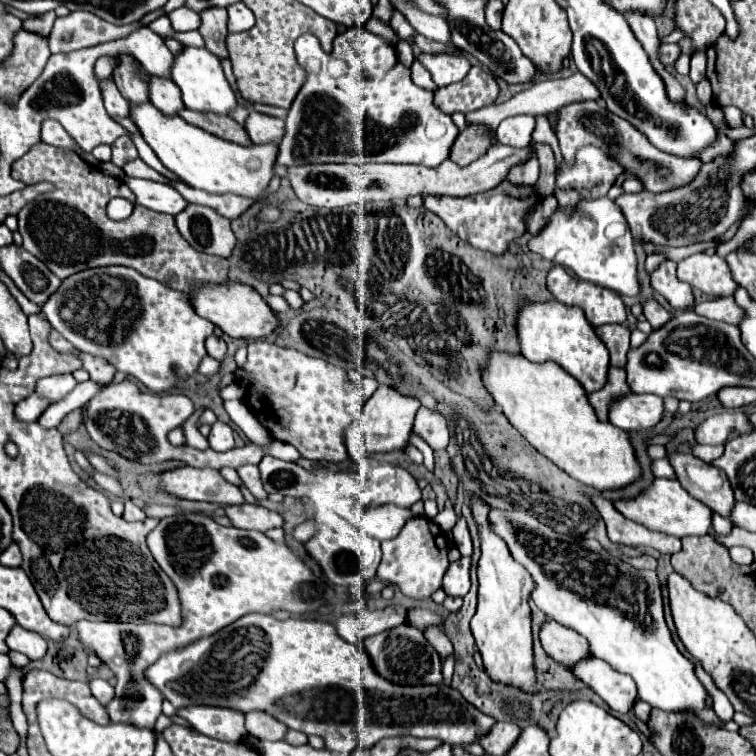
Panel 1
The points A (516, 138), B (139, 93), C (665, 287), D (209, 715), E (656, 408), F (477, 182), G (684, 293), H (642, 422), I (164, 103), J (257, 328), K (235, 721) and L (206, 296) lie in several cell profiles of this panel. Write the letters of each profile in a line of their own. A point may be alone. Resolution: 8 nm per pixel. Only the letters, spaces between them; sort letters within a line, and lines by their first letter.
A
B
C G
D K
E H
F
I
J L

